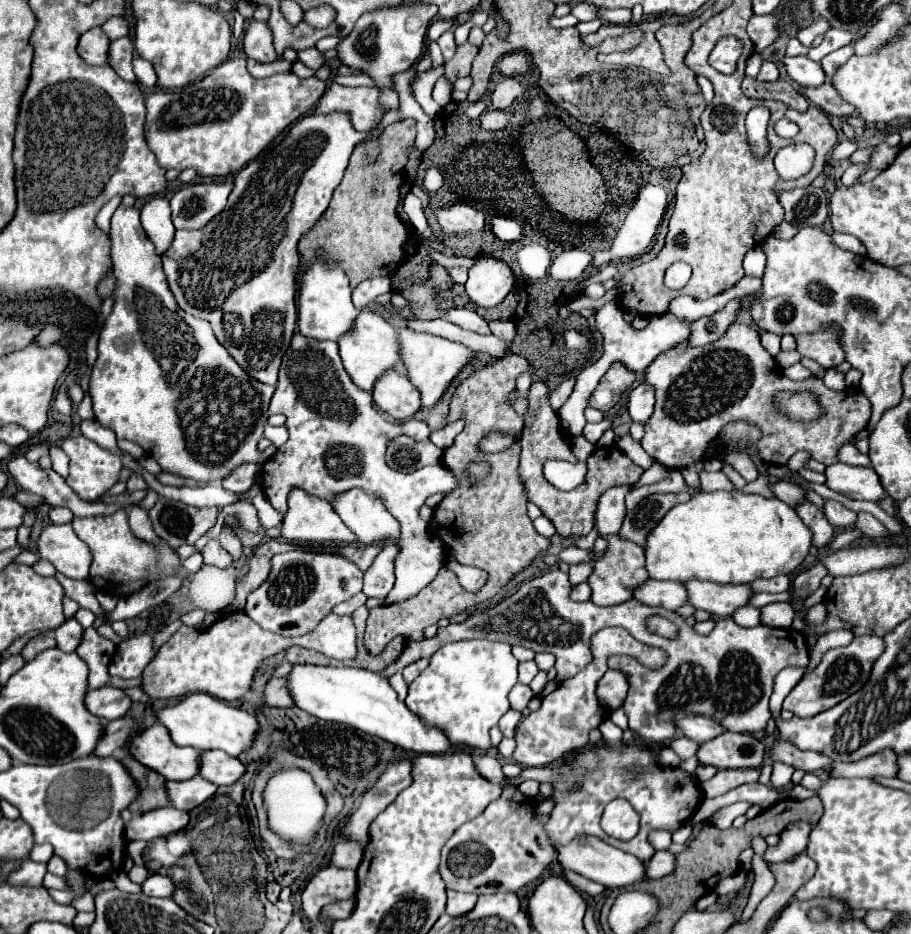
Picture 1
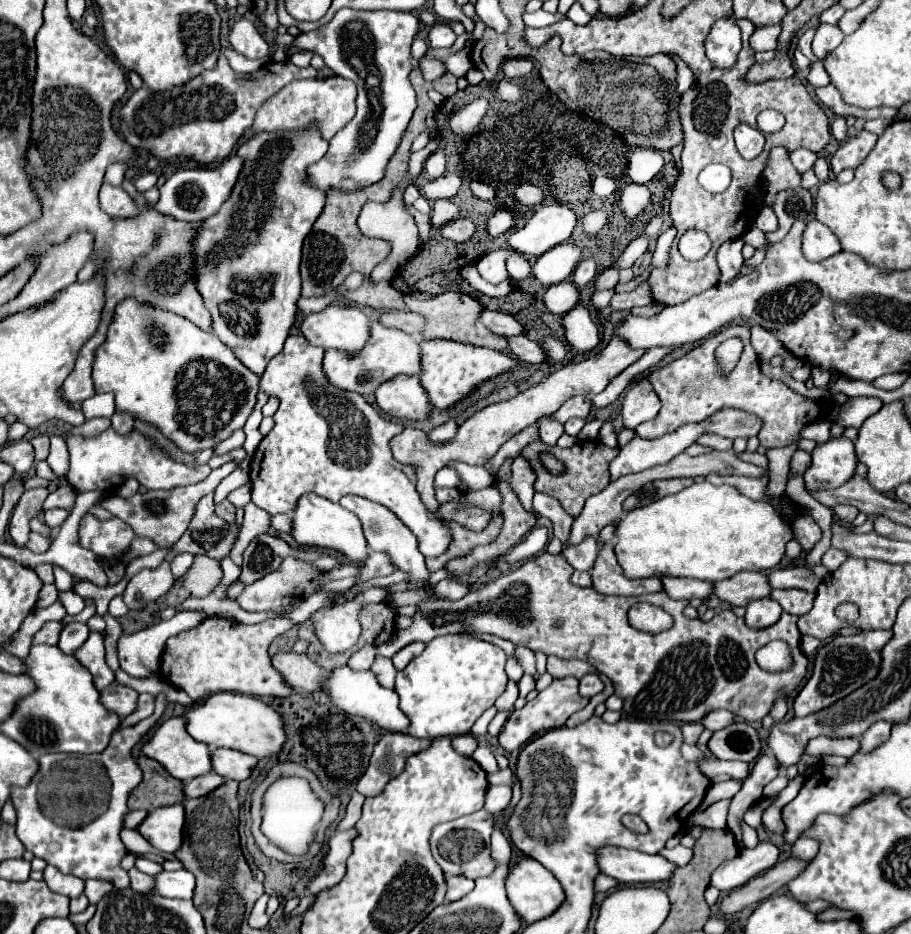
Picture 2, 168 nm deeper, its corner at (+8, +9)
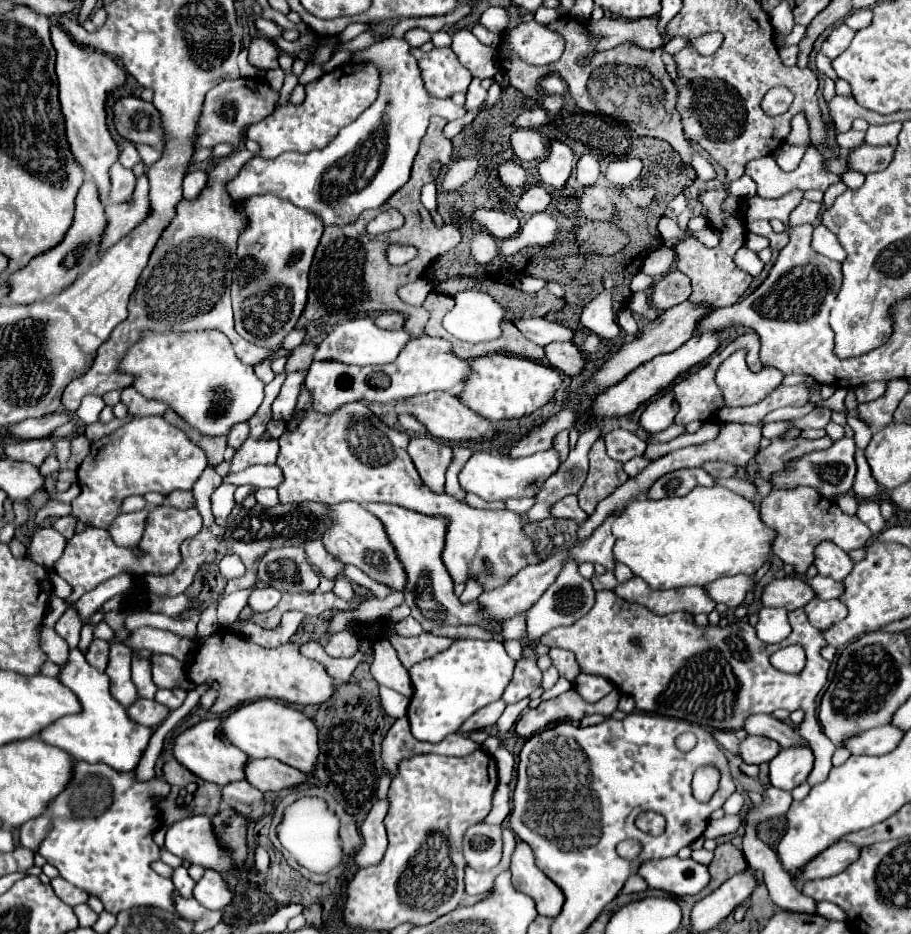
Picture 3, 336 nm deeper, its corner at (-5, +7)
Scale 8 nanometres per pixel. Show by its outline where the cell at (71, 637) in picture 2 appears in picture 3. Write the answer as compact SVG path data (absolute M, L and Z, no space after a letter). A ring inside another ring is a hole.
M94 638L92 644L88 646L86 662L92 664L94 668L98 668L98 670L104 670L106 662L108 662L108 642L104 642L100 638Z

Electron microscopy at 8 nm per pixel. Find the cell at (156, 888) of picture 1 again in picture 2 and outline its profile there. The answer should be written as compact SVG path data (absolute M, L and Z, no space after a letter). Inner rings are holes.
M179 870L179 872L161 872L155 878L155 888L161 896L165 898L181 898L181 900L191 900L193 890L195 890L195 876L189 870Z

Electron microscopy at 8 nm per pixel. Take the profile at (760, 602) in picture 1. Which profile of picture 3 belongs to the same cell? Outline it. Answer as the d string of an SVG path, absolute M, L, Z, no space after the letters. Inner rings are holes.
M814 598L806 604L804 608L808 620L812 626L816 626L818 630L824 630L828 626L832 626L834 622L846 618L848 610L846 606L842 606L842 602L838 600L822 600L822 598Z

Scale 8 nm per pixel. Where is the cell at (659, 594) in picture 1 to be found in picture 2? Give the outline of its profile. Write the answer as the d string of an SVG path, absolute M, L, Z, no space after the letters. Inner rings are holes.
M667 576L663 578L663 586L665 586L665 592L671 596L671 598L709 598L713 594L713 582L709 580L685 580L685 578L673 578L673 576Z

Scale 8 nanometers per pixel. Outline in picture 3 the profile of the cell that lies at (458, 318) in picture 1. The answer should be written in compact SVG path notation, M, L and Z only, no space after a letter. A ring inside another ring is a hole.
M522 318L516 320L514 326L534 344L546 346L550 342L566 342L572 340L572 330L564 328L556 322L548 322L544 318Z

